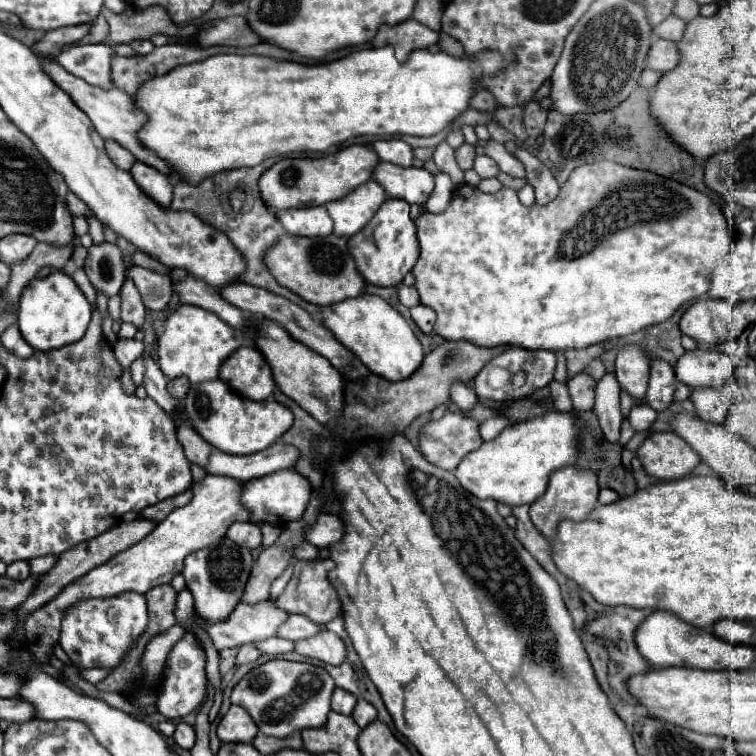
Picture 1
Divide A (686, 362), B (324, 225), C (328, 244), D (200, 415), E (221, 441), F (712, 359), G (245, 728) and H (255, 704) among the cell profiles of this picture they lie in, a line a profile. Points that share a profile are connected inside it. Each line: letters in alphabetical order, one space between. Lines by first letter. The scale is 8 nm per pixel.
A F
B
C
D E
G
H

